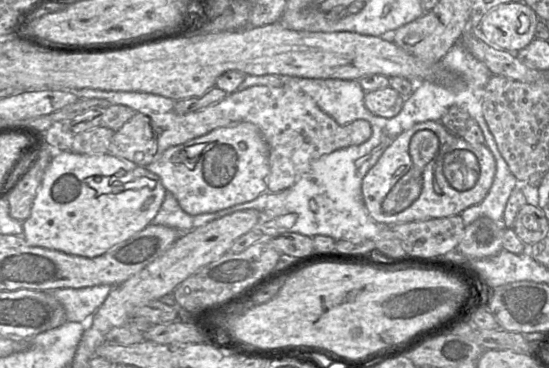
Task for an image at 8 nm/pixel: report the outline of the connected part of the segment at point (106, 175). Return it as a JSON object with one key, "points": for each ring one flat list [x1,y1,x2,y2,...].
{"points":[[70,150,58,151,53,153,53,157,49,163,48,168,45,171,41,185,32,204,31,214,27,218,27,220,23,222,22,236,26,240,27,244,31,247,40,247,53,251,59,251,68,255,86,258,99,257,109,251,112,247,128,240,133,235,149,226,159,212,161,205,165,199,166,193,166,189,164,188,160,178,156,174,151,173,145,167,136,165,135,163,127,159,117,158,110,155,109,153,85,155,77,154]]}

